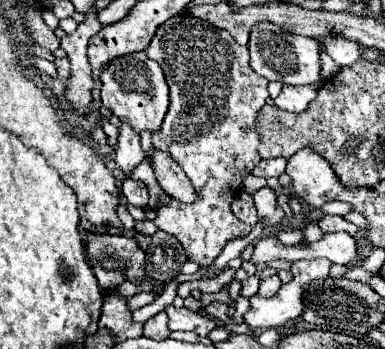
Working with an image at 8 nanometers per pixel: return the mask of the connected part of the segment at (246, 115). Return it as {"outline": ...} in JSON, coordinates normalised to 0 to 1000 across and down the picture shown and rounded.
{"outline":[[[452,46],[431,57],[410,80],[379,149],[384,166],[405,172],[421,189],[431,235],[442,246],[442,309],[421,350],[421,372],[395,390],[395,413],[400,424],[436,436],[452,464],[483,481],[499,533],[519,550],[519,573],[488,585],[483,596],[410,596],[400,642],[416,659],[442,665],[473,699],[488,745],[509,751],[519,768],[545,768],[597,688],[644,676],[655,659],[644,642],[629,642],[603,613],[597,579],[608,573],[608,556],[623,544],[629,516],[675,464],[675,447],[665,436],[675,413],[675,384],[665,378],[660,350],[670,315],[686,304],[696,281],[696,229],[670,218],[649,195],[644,132],[613,126],[603,103],[592,103],[592,92],[504,46]]]}

